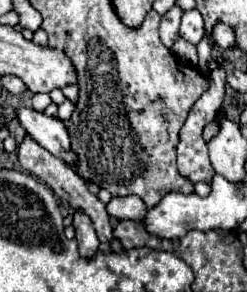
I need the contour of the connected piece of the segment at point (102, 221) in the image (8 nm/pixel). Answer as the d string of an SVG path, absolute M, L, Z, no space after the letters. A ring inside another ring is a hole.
M29 134L23 136L23 142L19 144L17 154L19 154L19 164L21 164L25 170L29 170L31 174L35 174L39 180L43 180L47 186L51 186L53 192L57 194L57 198L59 198L61 202L67 202L67 204L69 204L71 208L75 208L75 210L83 210L83 212L93 220L95 230L97 230L97 236L99 236L101 242L111 242L111 238L113 238L113 226L111 226L109 214L107 214L107 210L105 210L105 204L103 204L95 194L89 192L87 182L81 180L81 176L77 176L77 172L75 172L71 166L67 166L63 160L55 158L51 152L45 152L45 148L41 148Z

